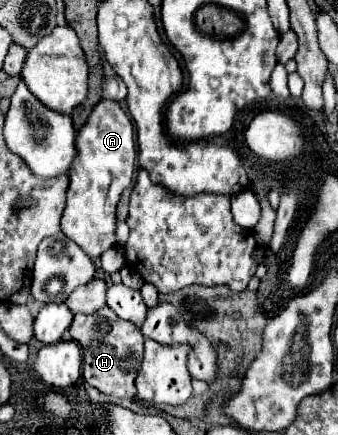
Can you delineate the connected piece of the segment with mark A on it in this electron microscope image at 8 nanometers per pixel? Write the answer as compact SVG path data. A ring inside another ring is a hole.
M99 101L75 137L77 157L69 169L67 207L61 231L75 241L89 257L99 257L115 245L115 207L121 193L133 181L135 137L133 125L117 101Z

